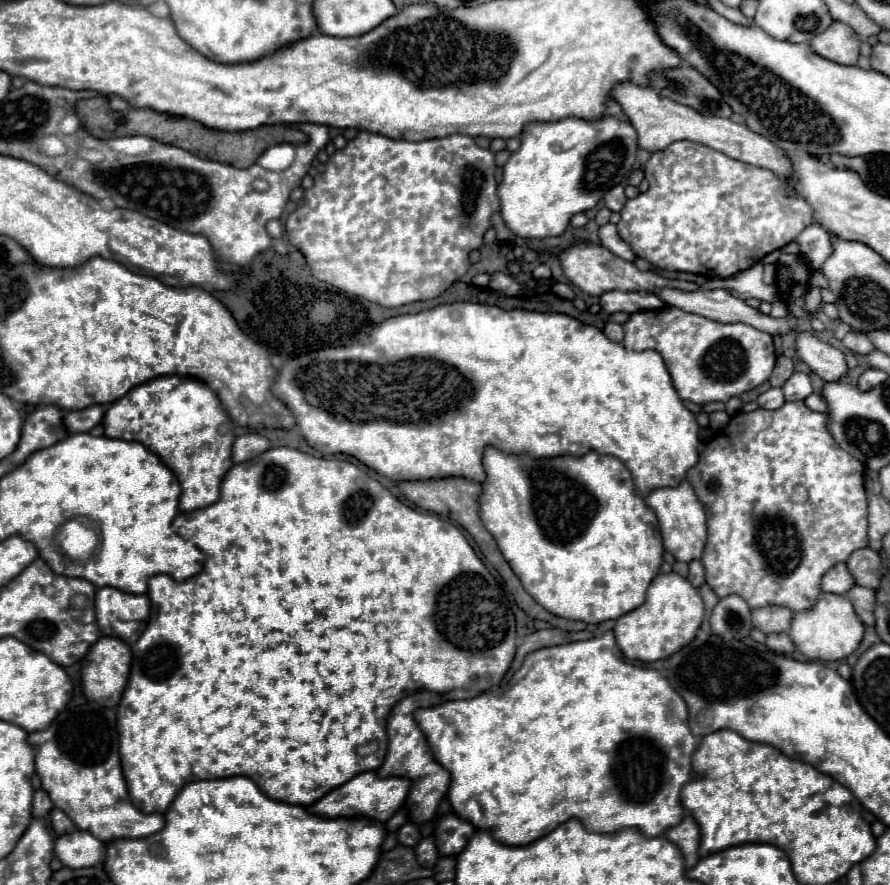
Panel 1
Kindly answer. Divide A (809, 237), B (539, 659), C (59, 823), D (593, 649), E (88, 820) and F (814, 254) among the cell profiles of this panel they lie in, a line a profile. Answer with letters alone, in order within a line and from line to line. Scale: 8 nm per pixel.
A F
B D
C
E

